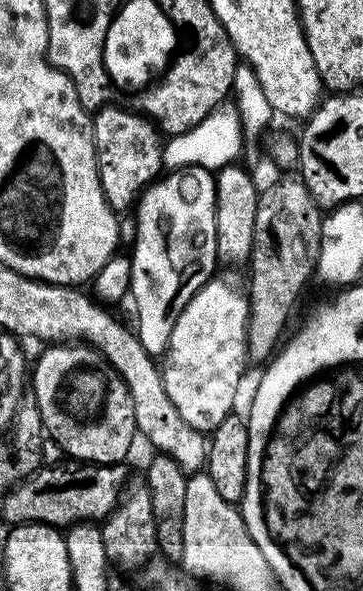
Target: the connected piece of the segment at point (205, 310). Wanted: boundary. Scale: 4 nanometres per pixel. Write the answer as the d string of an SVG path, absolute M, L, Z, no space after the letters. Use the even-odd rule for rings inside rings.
M221 271L221 272L218 272L218 273L217 273L217 274L216 274L216 275L215 275L215 276L213 276L213 277L212 277L212 278L211 278L211 280L210 280L210 281L208 281L208 282L207 282L207 283L206 283L206 285L204 285L204 287L203 287L203 288L202 288L202 289L200 289L200 291L199 291L199 292L197 292L197 293L196 293L196 295L195 295L195 296L194 296L194 297L191 297L191 298L190 298L190 299L189 299L189 302L187 302L187 304L185 304L185 306L184 306L184 307L183 307L183 308L182 308L182 309L181 309L181 312L180 312L180 313L178 313L178 314L177 314L177 321L176 321L176 322L175 322L175 323L174 323L174 324L173 324L173 330L172 330L172 331L171 331L171 335L170 335L170 336L169 336L169 348L168 348L168 350L167 350L167 358L168 358L168 357L169 357L169 366L167 366L167 367L166 367L166 369L165 369L165 367L164 367L164 369L163 369L163 378L164 378L164 385L165 385L165 389L166 389L166 395L167 395L167 396L169 396L169 397L170 397L170 399L171 399L171 403L173 403L173 404L174 404L174 405L175 405L175 409L176 409L176 411L179 411L179 415L181 415L181 416L182 416L182 419L183 419L183 420L184 420L184 421L185 421L185 422L187 422L187 424L188 424L188 425L190 425L190 427L192 427L192 428L193 428L193 429L194 429L194 431L195 431L195 432L197 432L197 433L199 433L199 434L202 434L202 435L209 435L209 434L212 434L212 433L213 433L213 432L214 432L214 430L215 430L215 429L217 429L217 428L218 428L218 427L219 427L219 425L220 425L220 424L221 424L221 423L223 423L223 421L224 421L224 420L225 420L225 419L227 419L227 417L228 417L228 416L229 416L229 414L232 414L232 413L233 413L233 412L234 412L234 409L235 409L235 407L233 407L233 400L235 400L235 399L236 399L236 397L237 397L237 388L239 388L239 387L240 387L240 385L241 385L241 376L243 376L243 375L244 375L244 373L245 373L245 363L246 363L246 364L247 364L247 348L246 348L246 334L245 334L245 333L244 333L244 332L241 332L241 331L245 331L245 330L246 330L246 329L247 329L247 327L248 327L248 319L249 319L249 298L248 298L248 296L247 296L247 289L246 289L246 286L245 286L245 285L244 285L244 284L243 284L243 277L240 277L240 275L239 275L239 274L237 274L237 273L224 273L224 271ZM229 321L237 321L237 325L238 325L238 327L239 327L239 330L241 330L241 331L239 331L239 333L229 333Z

